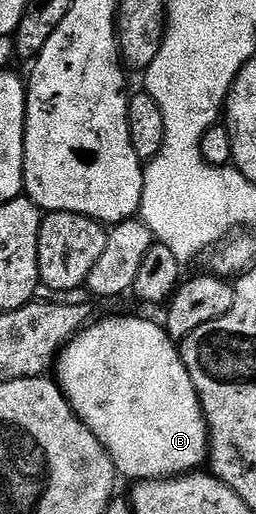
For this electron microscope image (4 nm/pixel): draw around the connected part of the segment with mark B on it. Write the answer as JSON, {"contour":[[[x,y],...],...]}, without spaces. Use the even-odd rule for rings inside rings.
{"contour":[[[105,318],[102,322],[93,322],[77,331],[65,346],[61,347],[60,353],[55,359],[57,375],[55,381],[69,402],[70,409],[76,414],[77,419],[92,434],[101,441],[101,447],[113,462],[113,469],[122,479],[133,478],[134,483],[155,480],[156,478],[175,478],[178,474],[187,474],[198,469],[200,462],[204,463],[207,458],[207,427],[205,417],[201,411],[201,405],[193,391],[191,380],[187,376],[184,364],[181,363],[181,355],[174,339],[165,332],[165,327],[160,321],[148,322],[145,318]]]}

